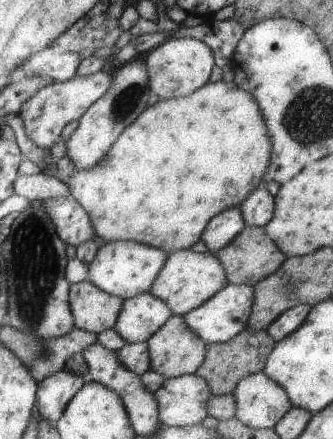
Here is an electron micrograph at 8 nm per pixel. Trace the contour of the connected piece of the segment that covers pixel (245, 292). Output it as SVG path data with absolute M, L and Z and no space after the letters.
M227 284L219 293L208 299L184 315L189 329L205 339L208 345L211 343L225 343L237 337L248 328L251 314L255 305L255 287L251 285Z

